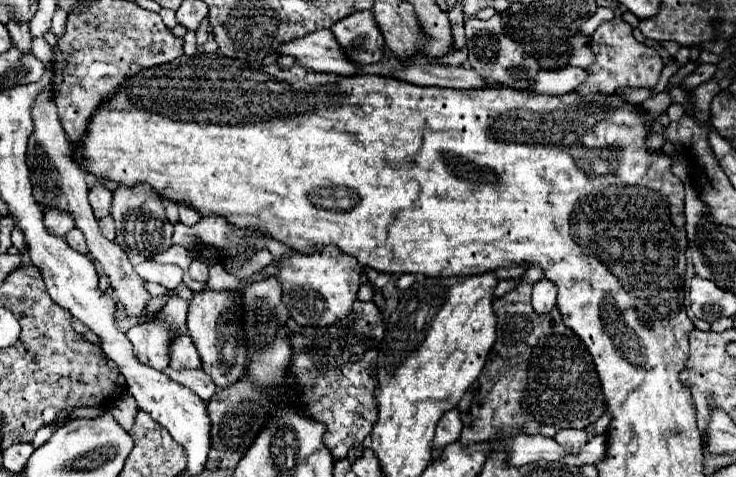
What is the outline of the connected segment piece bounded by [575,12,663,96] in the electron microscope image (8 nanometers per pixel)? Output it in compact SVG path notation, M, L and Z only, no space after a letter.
M615 12L615 18L611 22L599 24L589 46L595 54L595 62L591 66L587 66L589 76L585 78L585 84L581 84L575 90L577 94L581 94L581 96L591 94L591 92L613 94L621 86L653 88L657 84L659 74L663 70L663 60L653 48L649 48L649 46L645 46L633 38L631 26L621 18L621 12Z

